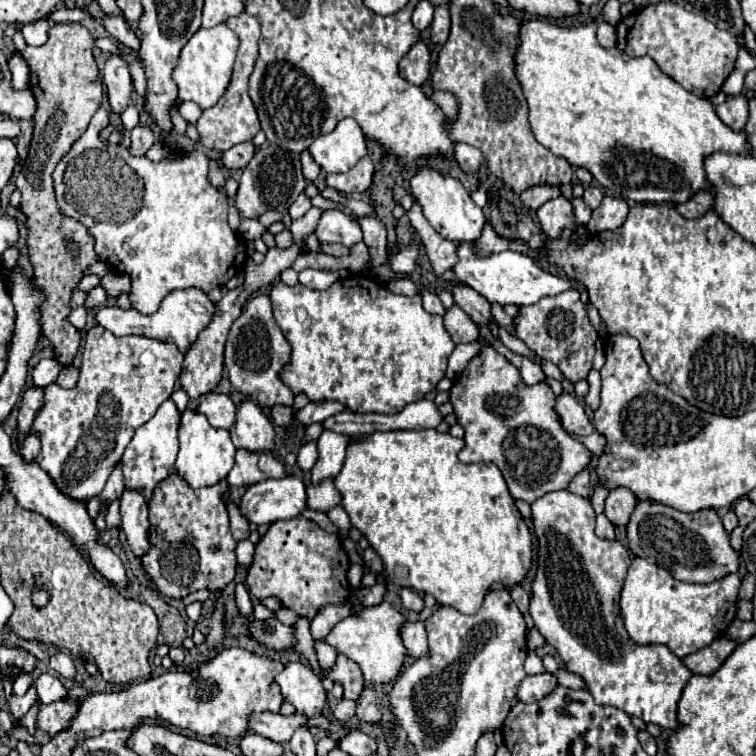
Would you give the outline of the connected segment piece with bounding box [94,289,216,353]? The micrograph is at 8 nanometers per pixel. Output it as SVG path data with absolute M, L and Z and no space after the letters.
M188 289L188 291L172 291L160 305L160 309L154 315L140 315L138 311L130 309L124 311L120 307L98 307L94 321L108 329L110 333L122 337L122 335L146 335L154 339L164 339L164 341L174 341L182 353L188 351L192 341L198 337L198 333L210 323L212 315L216 311L216 305L208 299L206 293L198 289Z

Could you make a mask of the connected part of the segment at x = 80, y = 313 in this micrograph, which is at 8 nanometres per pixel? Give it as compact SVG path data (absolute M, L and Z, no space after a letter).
M78 307L78 309L72 309L70 315L68 315L68 321L76 327L76 329L84 329L86 325L86 309L84 307Z

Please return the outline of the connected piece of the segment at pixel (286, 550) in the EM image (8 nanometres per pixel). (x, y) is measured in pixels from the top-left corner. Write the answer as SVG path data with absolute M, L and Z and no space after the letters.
M294 517L272 523L266 535L260 539L254 553L254 563L248 571L246 589L254 597L278 597L282 607L292 609L296 615L312 621L316 613L322 611L326 605L344 605L350 599L350 583L346 579L348 567L350 567L348 553L344 551L336 535L326 533L314 521L308 521L304 517Z

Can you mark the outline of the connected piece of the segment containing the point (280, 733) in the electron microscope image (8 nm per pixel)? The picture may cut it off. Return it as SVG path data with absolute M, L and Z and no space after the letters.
M266 711L266 713L254 713L254 715L250 715L248 729L250 729L252 733L258 733L258 735L270 739L270 741L276 741L276 743L280 743L280 745L286 745L286 743L292 739L294 731L296 731L298 727L302 727L302 725L306 725L306 727L312 727L312 725L324 727L324 729L330 731L330 735L332 735L334 741L338 741L338 739L346 733L346 727L332 725L332 723L328 723L328 719L322 717L322 715L320 715L320 717L306 719L306 717L302 717L302 715L284 717L284 715L280 715L280 713L268 713L268 711Z

